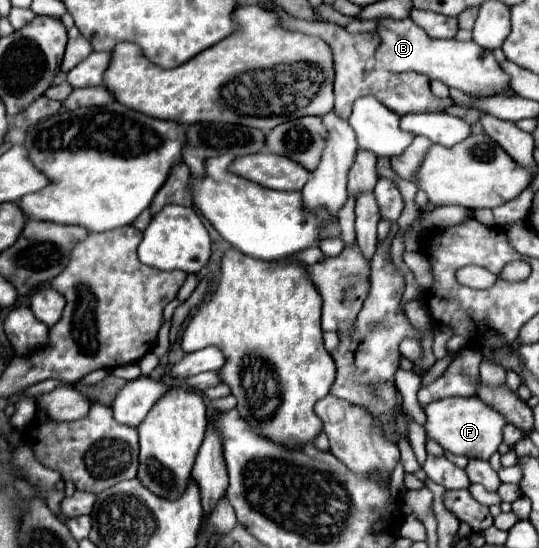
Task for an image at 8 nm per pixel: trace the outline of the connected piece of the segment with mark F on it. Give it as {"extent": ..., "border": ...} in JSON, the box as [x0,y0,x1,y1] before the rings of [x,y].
{"extent":[423,397,505,459],"border":[[[451,397],[451,399],[439,399],[423,407],[427,421],[425,421],[425,433],[427,439],[437,441],[445,451],[453,455],[465,455],[469,459],[489,459],[497,447],[503,441],[503,427],[505,419],[495,413],[489,405],[485,405],[479,397]]]}

